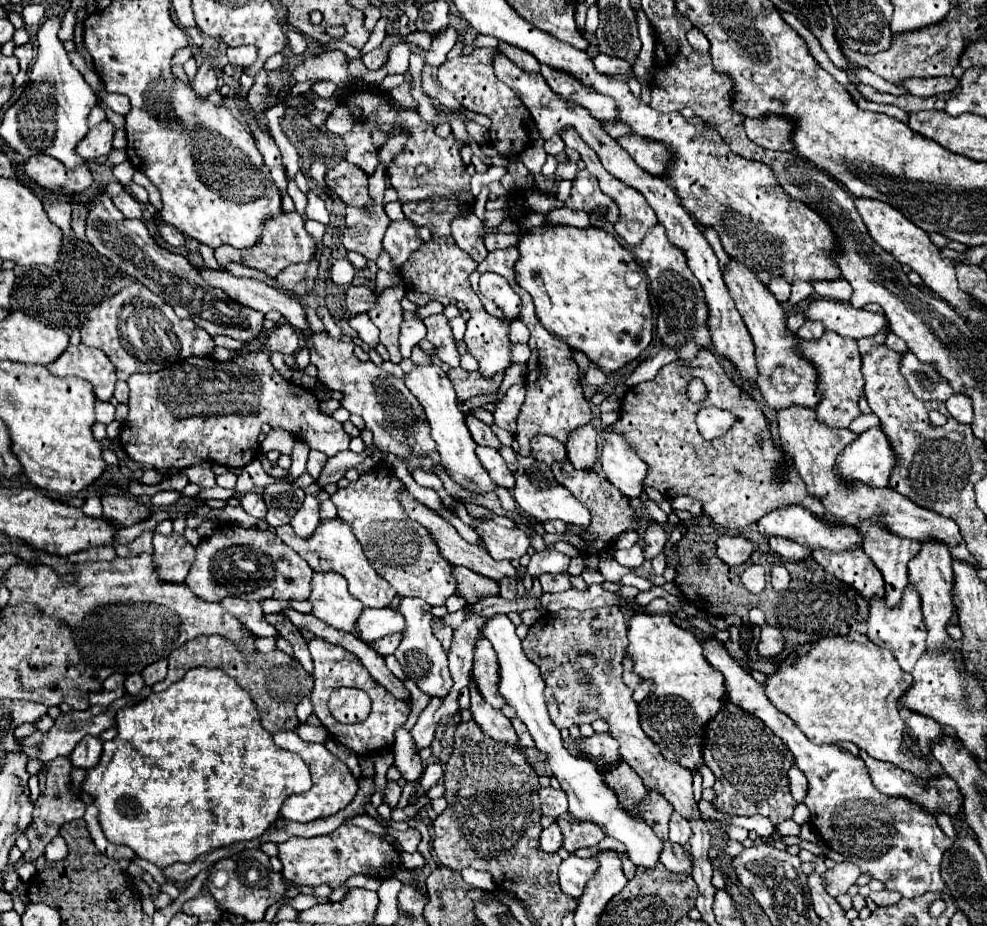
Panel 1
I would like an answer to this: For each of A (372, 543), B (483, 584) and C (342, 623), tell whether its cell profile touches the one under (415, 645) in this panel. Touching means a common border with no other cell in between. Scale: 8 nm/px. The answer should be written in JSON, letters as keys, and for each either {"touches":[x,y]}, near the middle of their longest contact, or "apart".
{"A":{"touches":[418,597]},"B":"apart","C":"apart"}

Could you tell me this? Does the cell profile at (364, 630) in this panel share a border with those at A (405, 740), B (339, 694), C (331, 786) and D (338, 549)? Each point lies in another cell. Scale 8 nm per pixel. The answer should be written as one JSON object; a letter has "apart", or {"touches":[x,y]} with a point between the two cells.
{"A":"apart","B":"apart","C":"apart","D":{"touches":[377,607]}}

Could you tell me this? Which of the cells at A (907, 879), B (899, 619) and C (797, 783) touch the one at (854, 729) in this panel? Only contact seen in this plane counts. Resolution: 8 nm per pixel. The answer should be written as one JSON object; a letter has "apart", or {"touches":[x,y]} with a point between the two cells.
{"A":{"touches":[793,720]},"B":{"touches":[889,651]},"C":"apart"}

